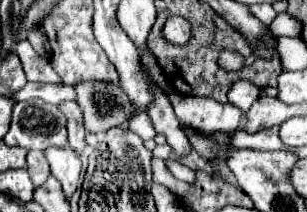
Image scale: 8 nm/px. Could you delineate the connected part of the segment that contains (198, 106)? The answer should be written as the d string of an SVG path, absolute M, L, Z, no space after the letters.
M169 93L169 99L177 119L185 125L205 133L233 133L239 129L243 113L231 103L217 103L207 97L187 97L181 93Z

